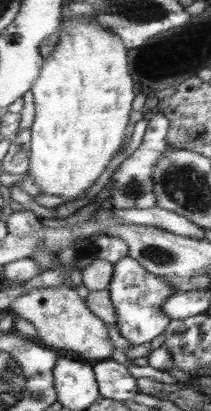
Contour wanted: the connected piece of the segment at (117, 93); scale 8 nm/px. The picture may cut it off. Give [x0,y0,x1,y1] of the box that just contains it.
[28,16,134,200]

